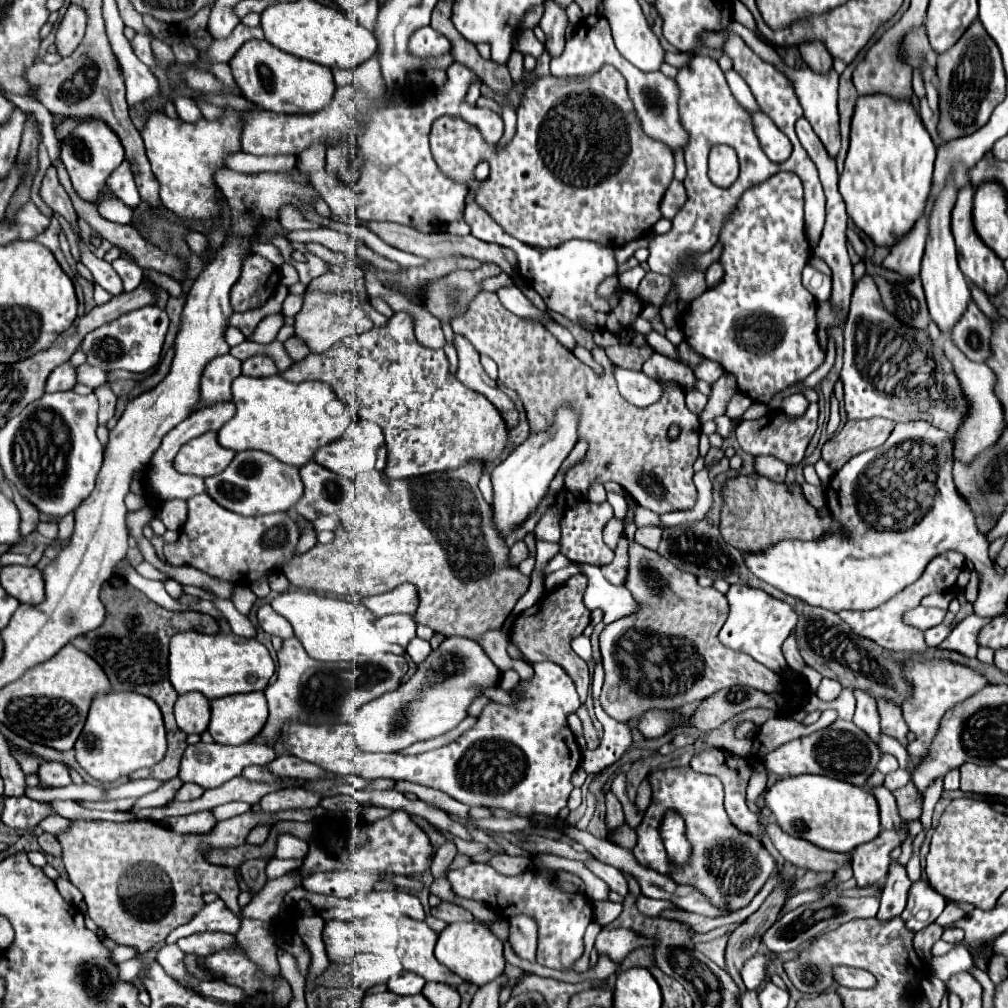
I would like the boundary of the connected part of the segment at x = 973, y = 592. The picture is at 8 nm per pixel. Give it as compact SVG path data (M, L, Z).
M976 571L971 572L971 577L968 585L965 588L965 597L969 603L973 603L977 599L978 595L978 573Z

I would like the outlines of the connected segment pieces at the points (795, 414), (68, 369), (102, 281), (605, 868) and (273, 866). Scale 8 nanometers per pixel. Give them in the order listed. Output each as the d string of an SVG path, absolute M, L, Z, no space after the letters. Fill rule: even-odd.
M802 393L788 395L780 403L780 413L784 413L784 417L788 417L788 419L798 419L798 417L802 417L806 413L808 405L810 403L808 403L808 399Z
M66 361L50 373L50 377L46 381L46 391L48 393L70 391L70 389L74 389L74 385L76 385L76 367L70 361Z
M82 249L82 263L92 271L94 281L106 289L110 295L120 295L122 293L122 283L118 273L112 269L110 263L106 263L104 259L94 257L88 249Z
M588 859L588 861L584 861L584 865L586 865L594 875L598 875L602 881L606 881L606 885L608 885L612 891L616 891L616 893L620 893L622 897L626 897L628 885L626 885L624 875L622 875L616 867L606 865L606 863L598 861L598 859Z
M270 859L270 863L268 863L268 867L266 867L266 877L268 879L276 879L276 877L282 877L282 875L286 875L286 873L290 873L290 871L294 871L294 869L298 869L298 867L302 867L302 863L304 863L304 859L292 859L292 861L282 861L282 859Z

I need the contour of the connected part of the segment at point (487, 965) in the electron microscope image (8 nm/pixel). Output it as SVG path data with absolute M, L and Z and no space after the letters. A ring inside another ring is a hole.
M450 923L442 933L438 933L438 941L434 947L436 959L446 965L450 971L454 971L458 977L462 977L468 983L474 985L486 985L494 977L498 977L504 971L504 955L502 955L502 941L482 923Z

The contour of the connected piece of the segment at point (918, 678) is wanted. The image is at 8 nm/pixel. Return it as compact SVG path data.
M930 661L930 663L906 663L904 665L904 677L908 681L912 681L914 693L910 697L910 701L906 701L904 705L904 721L910 727L910 731L916 733L916 741L910 743L908 753L912 757L910 761L910 771L916 769L916 765L920 763L920 759L928 753L930 741L934 739L936 731L938 731L938 723L942 719L942 713L946 713L952 705L962 703L966 697L970 697L972 693L976 693L978 689L982 689L984 685L988 685L988 681L980 675L976 675L972 669L950 663L950 661Z

